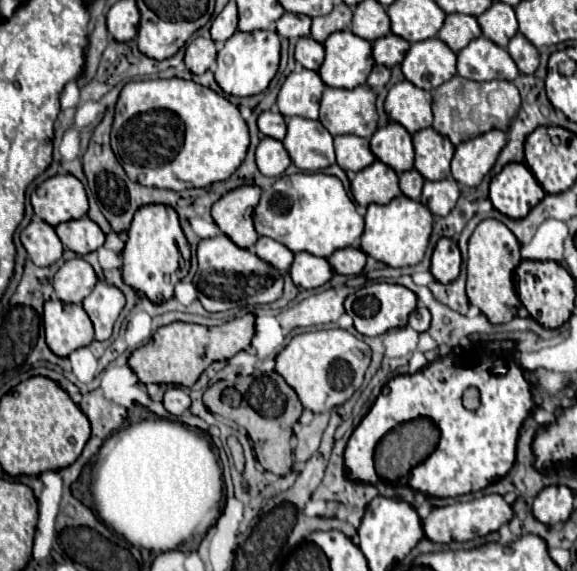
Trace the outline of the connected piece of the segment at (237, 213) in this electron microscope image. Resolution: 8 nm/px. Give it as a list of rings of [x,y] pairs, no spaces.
[[[237,187],[213,203],[213,219],[219,229],[239,247],[253,249],[259,233],[253,225],[253,211],[261,199],[259,187]]]

